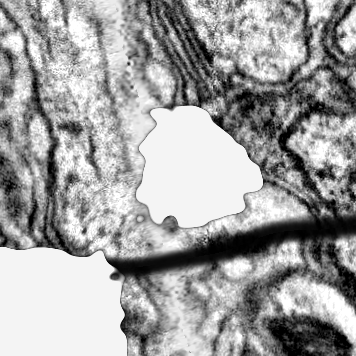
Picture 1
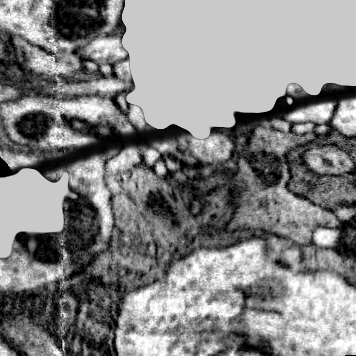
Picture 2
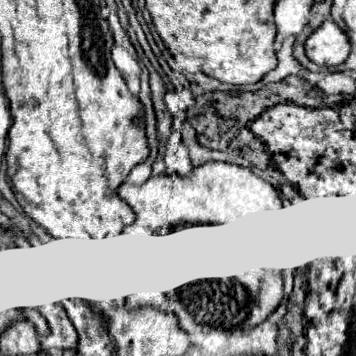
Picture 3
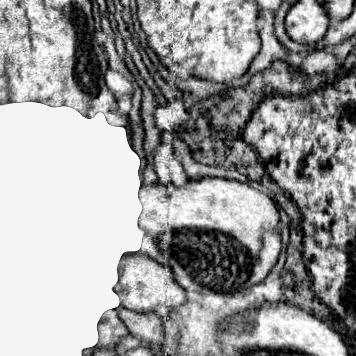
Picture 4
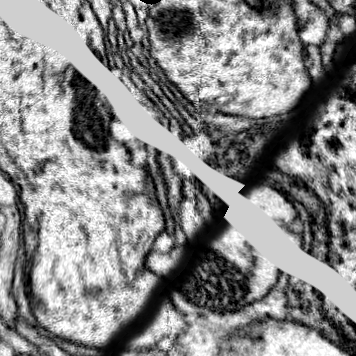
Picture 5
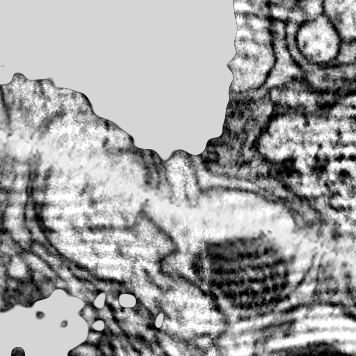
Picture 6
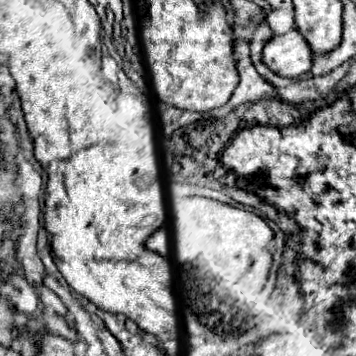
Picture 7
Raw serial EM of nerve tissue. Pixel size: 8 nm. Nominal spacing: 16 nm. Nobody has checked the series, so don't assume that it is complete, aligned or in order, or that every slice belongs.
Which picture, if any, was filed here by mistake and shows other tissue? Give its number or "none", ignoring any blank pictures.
2

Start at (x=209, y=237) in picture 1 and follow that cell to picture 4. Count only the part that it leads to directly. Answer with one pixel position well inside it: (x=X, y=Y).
(x=223, y=239)

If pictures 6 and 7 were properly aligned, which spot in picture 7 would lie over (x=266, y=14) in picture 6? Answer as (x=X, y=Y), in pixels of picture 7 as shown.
(x=229, y=36)

